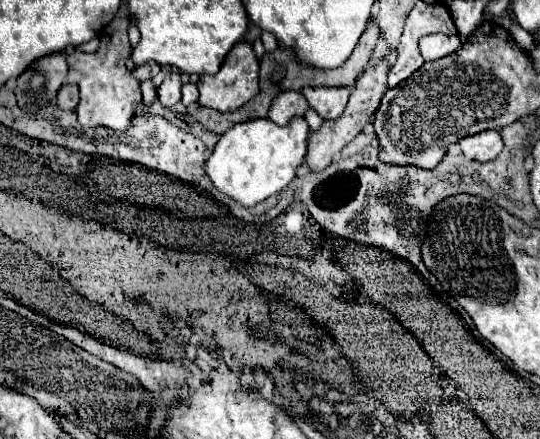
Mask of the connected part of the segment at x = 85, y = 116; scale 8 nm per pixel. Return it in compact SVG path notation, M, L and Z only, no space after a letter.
M113 18L113 22L99 32L101 44L97 52L85 54L75 50L67 56L67 80L77 84L81 90L81 100L77 104L77 116L81 126L107 126L113 130L125 130L125 126L131 126L131 116L135 114L135 108L141 102L141 90L139 82L125 66L125 60L131 56L127 26L129 18Z

